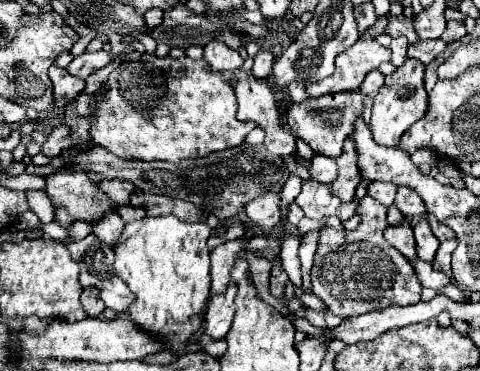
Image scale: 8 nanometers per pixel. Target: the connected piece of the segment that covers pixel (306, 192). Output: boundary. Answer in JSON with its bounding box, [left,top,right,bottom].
[295,181,353,221]

